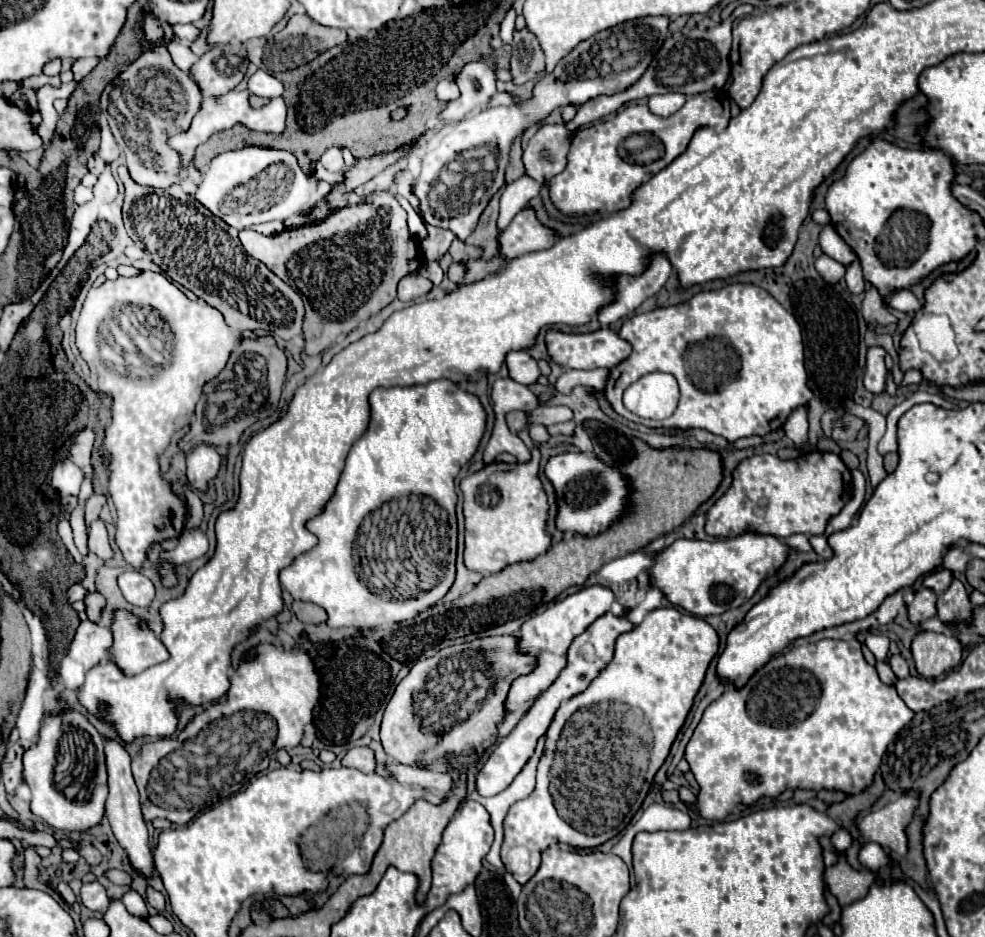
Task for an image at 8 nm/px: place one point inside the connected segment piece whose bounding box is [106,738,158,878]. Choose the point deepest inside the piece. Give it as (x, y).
(123, 811)

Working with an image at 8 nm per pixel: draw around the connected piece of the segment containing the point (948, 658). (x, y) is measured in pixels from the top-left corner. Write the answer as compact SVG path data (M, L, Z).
M920 632L912 640L912 656L916 670L924 678L936 678L962 662L962 644L954 634Z

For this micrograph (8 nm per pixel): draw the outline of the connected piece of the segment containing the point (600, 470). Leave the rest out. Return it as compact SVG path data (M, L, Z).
M568 452L550 458L546 464L546 476L554 484L560 504L556 526L562 532L574 534L600 534L626 512L626 494L630 492L626 480L618 470L604 466L596 456L586 452Z

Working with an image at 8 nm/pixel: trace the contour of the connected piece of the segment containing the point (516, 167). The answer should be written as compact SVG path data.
M514 142L514 150L510 152L510 166L506 170L506 184L518 180L520 176L524 176L524 162L522 162L522 150L520 150L520 142Z

